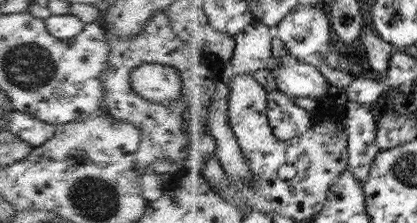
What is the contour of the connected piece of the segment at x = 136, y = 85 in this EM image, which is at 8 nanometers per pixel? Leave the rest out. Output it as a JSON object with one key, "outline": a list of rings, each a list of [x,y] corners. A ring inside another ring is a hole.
{"outline":[[[146,63],[132,70],[129,84],[136,95],[168,105],[176,101],[181,94],[181,77],[171,65]]]}

